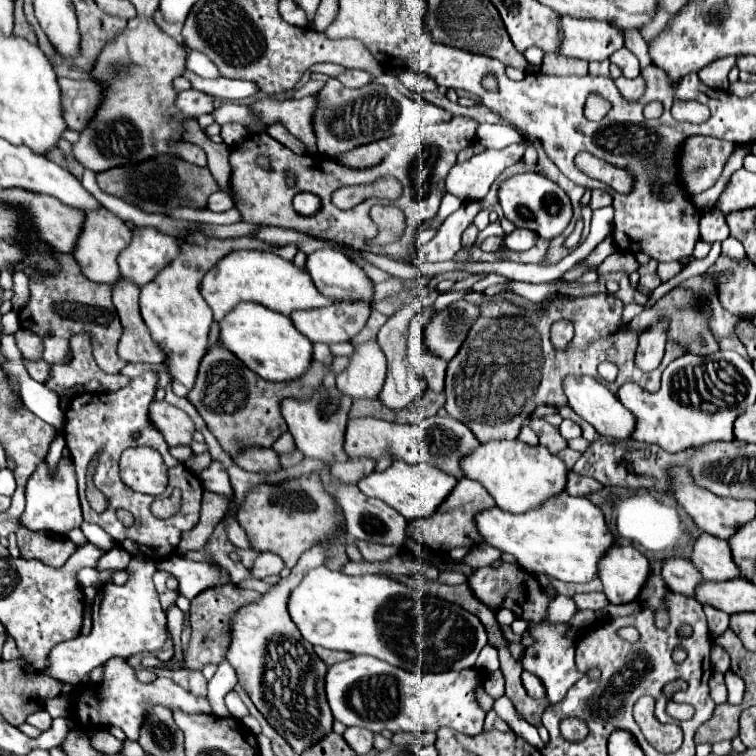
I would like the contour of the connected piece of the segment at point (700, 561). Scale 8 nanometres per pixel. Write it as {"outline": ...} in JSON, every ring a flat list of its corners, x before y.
{"outline":[[706,532,694,542,690,562,700,570,702,578,708,580,732,580,740,576,740,570,736,570,736,564,732,562,728,542]]}

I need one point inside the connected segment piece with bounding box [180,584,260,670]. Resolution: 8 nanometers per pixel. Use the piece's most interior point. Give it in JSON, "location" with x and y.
{"location":[211,611]}

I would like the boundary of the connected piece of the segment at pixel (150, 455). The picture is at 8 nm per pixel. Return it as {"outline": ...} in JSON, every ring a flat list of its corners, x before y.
{"outline":[[126,448,120,458,120,478,135,492,159,496,168,486,168,468,154,448]]}

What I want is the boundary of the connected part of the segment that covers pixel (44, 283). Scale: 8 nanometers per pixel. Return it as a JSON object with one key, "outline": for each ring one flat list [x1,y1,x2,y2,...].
{"outline":[[56,254,56,258,60,262,58,272,36,272,30,278,30,300,18,312,20,326,42,338,42,360,48,364,60,364,64,360,68,354,68,342,74,334,88,334,94,344,96,364,104,372,120,372,126,362,116,352,118,340,122,336,122,324,112,304,112,288,108,284,98,284,84,278,70,254]]}

